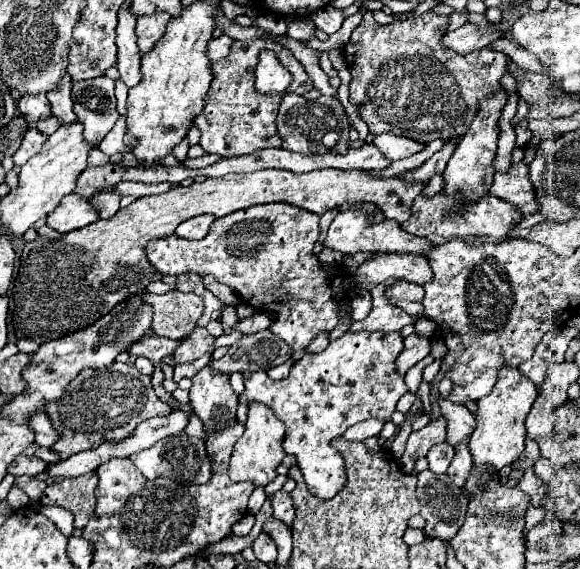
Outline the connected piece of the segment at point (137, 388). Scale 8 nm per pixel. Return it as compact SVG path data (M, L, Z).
M112 363L102 369L82 369L82 373L70 381L64 397L46 405L46 415L60 435L50 451L62 461L80 451L96 449L104 441L120 441L144 419L168 415L170 411L170 405L156 397L150 377L142 375L130 363Z

